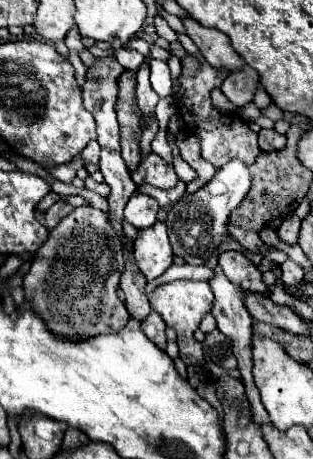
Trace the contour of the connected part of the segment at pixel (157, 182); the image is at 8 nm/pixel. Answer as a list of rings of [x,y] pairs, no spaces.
[[[153,152],[149,154],[149,158],[141,160],[137,172],[131,172],[131,178],[137,186],[143,186],[147,182],[147,184],[151,184],[155,188],[163,188],[163,190],[169,190],[179,182],[175,168]]]

